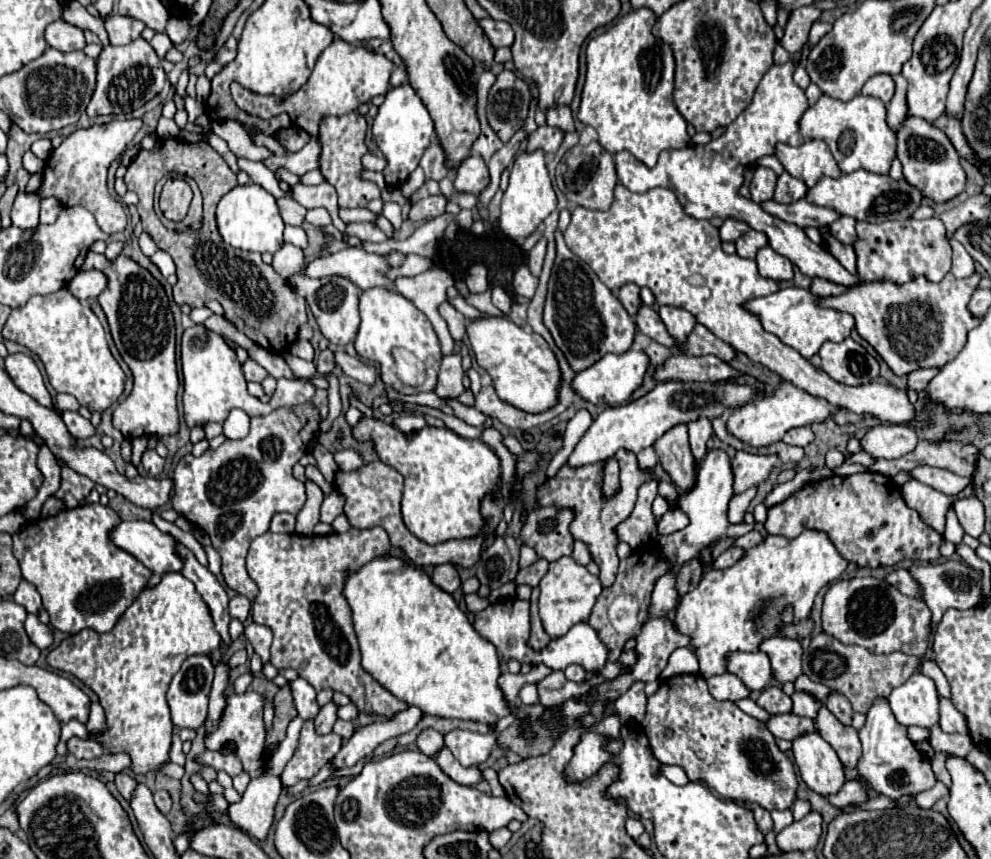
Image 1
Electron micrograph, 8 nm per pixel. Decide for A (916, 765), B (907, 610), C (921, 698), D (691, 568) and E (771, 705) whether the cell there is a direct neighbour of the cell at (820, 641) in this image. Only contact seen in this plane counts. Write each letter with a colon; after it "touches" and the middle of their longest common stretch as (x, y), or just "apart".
A: touches (872, 702)
B: touches (868, 650)
C: touches (902, 683)
D: apart
E: apart

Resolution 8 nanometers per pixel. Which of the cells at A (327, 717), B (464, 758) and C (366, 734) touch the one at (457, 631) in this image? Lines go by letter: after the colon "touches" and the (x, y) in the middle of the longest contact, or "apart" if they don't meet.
A: apart
B: touches (505, 716)
C: touches (418, 708)

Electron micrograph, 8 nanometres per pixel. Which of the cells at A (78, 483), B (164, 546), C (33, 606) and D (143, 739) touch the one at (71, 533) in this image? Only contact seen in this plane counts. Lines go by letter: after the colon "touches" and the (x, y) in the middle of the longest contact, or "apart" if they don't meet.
A: touches (72, 508)
B: touches (126, 550)
C: touches (36, 590)
D: touches (116, 621)

